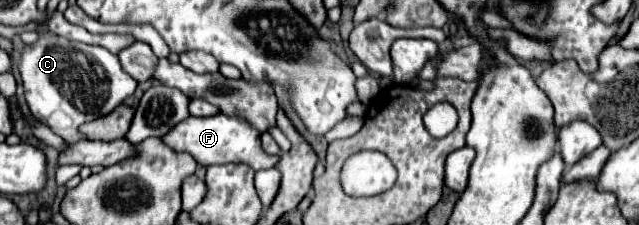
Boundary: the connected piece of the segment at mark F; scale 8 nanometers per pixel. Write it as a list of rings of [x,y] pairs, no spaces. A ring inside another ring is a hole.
[[[217,113],[213,117],[187,117],[183,123],[179,123],[171,133],[163,137],[163,141],[173,147],[175,151],[187,151],[195,157],[197,163],[211,167],[211,165],[227,165],[227,163],[245,163],[251,169],[269,169],[275,167],[277,155],[267,155],[261,149],[261,133],[255,131],[247,123],[247,119],[241,117],[229,117],[223,113]]]

